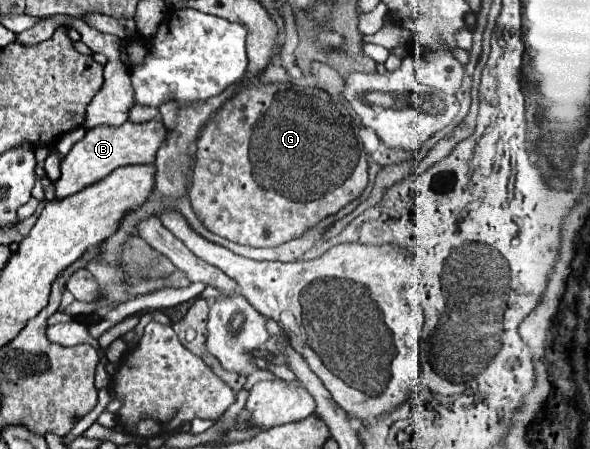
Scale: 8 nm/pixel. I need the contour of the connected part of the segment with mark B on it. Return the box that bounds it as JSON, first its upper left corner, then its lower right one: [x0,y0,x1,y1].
[55,120,167,198]

